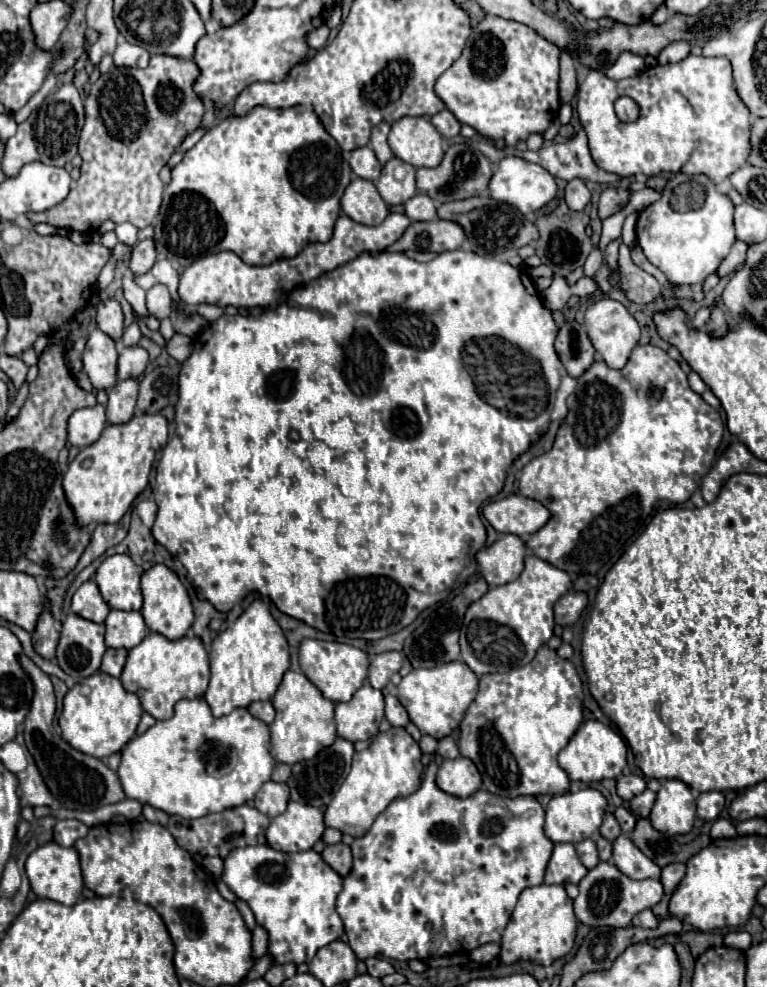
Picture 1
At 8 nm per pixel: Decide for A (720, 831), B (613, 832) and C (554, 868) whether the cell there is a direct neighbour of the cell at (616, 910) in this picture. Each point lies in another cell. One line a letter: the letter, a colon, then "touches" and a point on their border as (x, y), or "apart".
A: apart
B: apart
C: touches (583, 877)

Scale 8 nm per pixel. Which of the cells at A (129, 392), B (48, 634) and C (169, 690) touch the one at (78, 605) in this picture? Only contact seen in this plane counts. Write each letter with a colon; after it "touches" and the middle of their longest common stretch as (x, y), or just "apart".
A: apart
B: apart
C: apart

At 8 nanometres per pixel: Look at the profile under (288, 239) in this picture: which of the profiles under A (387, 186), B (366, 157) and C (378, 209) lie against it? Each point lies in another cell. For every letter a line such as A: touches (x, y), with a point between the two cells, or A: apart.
A: apart
B: touches (349, 164)
C: touches (343, 193)

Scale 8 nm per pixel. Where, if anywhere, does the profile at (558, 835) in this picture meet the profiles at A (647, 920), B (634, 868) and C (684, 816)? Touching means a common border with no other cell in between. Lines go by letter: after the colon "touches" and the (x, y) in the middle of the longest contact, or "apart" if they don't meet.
A: apart
B: apart
C: apart

